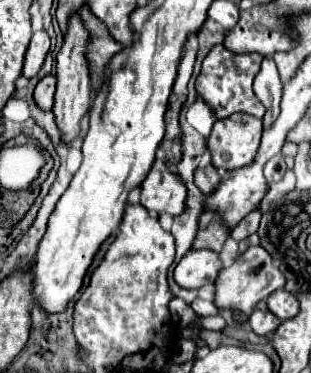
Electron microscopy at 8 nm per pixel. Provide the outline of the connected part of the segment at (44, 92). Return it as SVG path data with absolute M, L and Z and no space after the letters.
M45 76L39 80L33 92L33 100L41 110L51 110L53 108L53 94L55 94L55 76Z

